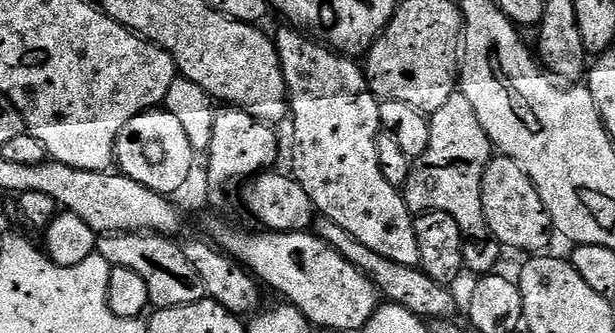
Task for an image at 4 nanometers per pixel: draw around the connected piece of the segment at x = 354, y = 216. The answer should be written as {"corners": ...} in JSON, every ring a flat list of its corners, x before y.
{"corners":[[289,24,283,25,283,27,279,34,275,33,273,35,273,40,280,56,280,68,284,72,284,84,286,85,286,93,288,95,288,110,292,115,292,122,294,118,294,170,292,169,292,177,298,181,300,188,304,188,304,192,308,192,315,211,321,217,332,220,332,224,340,224,340,228,344,228,344,232,348,232,360,244,365,244,366,247,372,248,372,252,380,252,380,256,384,256,388,260,396,260,396,264,418,266,420,244,416,244,416,232,414,231,415,215,406,206,403,191,399,187,388,184,388,180,384,180,384,172,380,172,380,160,376,160,376,140,382,130,380,108,378,107,379,99,375,98,374,93,370,90,370,84,366,80,365,69,359,63,357,66,354,63,357,61,353,57,330,49,329,46,319,42,317,38,312,38,309,34]]}

